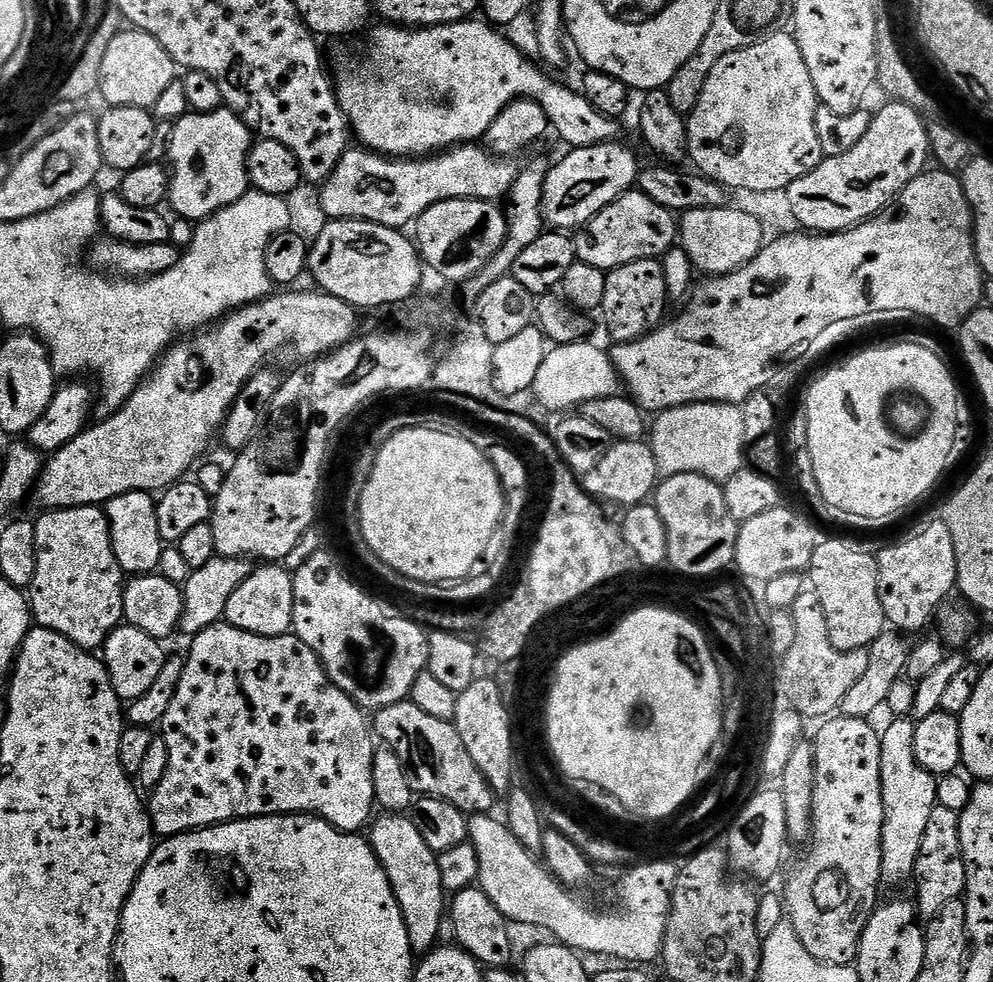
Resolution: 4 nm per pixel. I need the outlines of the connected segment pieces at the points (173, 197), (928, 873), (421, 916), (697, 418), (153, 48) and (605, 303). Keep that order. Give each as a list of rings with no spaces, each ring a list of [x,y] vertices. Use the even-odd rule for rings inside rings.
[[[227,106],[213,112],[189,111],[187,116],[175,121],[168,143],[167,163],[170,165],[167,203],[172,203],[175,215],[182,220],[199,222],[218,210],[238,202],[250,191],[248,183],[248,152],[254,143],[254,133],[240,121],[240,117]]]
[[[937,803],[934,814],[930,814],[926,834],[922,834],[922,850],[918,850],[918,862],[914,873],[915,884],[916,911],[928,922],[939,917],[942,906],[946,906],[946,902],[959,900],[964,894],[966,866],[960,841],[960,813],[947,809],[946,806],[939,803]]]
[[[384,814],[381,817],[380,821],[377,819],[371,825],[372,849],[382,870],[386,870],[386,878],[394,890],[394,898],[398,898],[413,953],[427,954],[437,947],[438,926],[446,917],[446,893],[442,886],[442,874],[438,874],[437,853],[426,846],[411,815]]]
[[[684,404],[680,408],[665,408],[655,417],[656,425],[651,425],[650,443],[652,453],[656,459],[656,470],[661,477],[674,474],[702,474],[706,478],[717,482],[729,480],[734,473],[745,467],[744,427],[742,426],[742,414],[735,404]]]
[[[122,30],[110,42],[106,49],[106,58],[102,58],[102,74],[100,75],[99,99],[104,99],[105,105],[138,106],[151,109],[154,102],[166,91],[170,82],[178,79],[178,65],[170,54],[158,42],[158,38],[150,38],[150,34],[139,30]]]
[[[659,259],[626,262],[626,266],[618,266],[606,275],[606,298],[602,298],[602,317],[608,332],[613,336],[616,344],[629,344],[632,340],[640,340],[647,332],[660,327],[666,319],[670,297],[666,286],[666,274],[663,263]]]

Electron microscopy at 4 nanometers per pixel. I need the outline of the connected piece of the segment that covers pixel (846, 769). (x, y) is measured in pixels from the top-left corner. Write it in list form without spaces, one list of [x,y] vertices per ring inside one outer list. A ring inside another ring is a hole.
[[[836,714],[825,719],[819,725],[821,728],[817,730],[816,736],[814,735],[816,769],[814,770],[814,806],[812,807],[812,838],[810,841],[812,849],[808,852],[808,860],[797,862],[796,869],[788,876],[788,885],[782,888],[782,899],[787,919],[792,921],[794,930],[807,953],[812,954],[818,962],[828,963],[830,966],[855,965],[860,939],[866,930],[868,919],[878,907],[876,895],[882,892],[880,871],[882,870],[882,818],[884,811],[882,810],[882,774],[880,773],[880,732],[877,729],[872,729],[868,723],[869,721],[865,718],[850,718],[843,714]]]

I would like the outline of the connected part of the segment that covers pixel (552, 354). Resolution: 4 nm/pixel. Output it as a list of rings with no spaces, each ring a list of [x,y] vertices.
[[[583,340],[555,345],[549,349],[531,386],[532,394],[535,394],[544,407],[566,412],[594,398],[614,396],[619,393],[620,379],[612,364],[611,355],[591,342]]]

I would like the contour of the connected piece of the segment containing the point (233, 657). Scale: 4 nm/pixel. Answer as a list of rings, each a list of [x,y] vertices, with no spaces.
[[[226,622],[211,624],[206,630],[202,630],[198,635],[191,637],[190,644],[192,644],[192,649],[186,652],[184,669],[182,670],[182,682],[178,682],[178,694],[174,694],[174,702],[170,702],[170,710],[166,710],[162,721],[162,729],[164,728],[162,738],[166,742],[166,750],[170,754],[170,762],[166,766],[166,774],[162,774],[162,782],[158,782],[158,786],[151,789],[150,796],[152,796],[152,801],[149,799],[146,804],[148,815],[152,817],[152,827],[155,835],[160,838],[165,836],[175,837],[178,834],[194,832],[199,828],[225,824],[230,820],[245,820],[251,816],[279,816],[281,814],[311,814],[319,816],[320,819],[325,820],[327,824],[332,824],[340,832],[359,833],[361,831],[360,827],[362,827],[364,823],[367,825],[369,821],[373,819],[372,808],[375,809],[377,807],[376,795],[374,794],[374,774],[372,773],[374,754],[376,753],[374,743],[372,744],[372,740],[374,741],[374,732],[370,727],[369,721],[368,724],[364,721],[364,716],[366,716],[365,709],[359,708],[359,706],[328,677],[323,664],[321,664],[318,657],[314,654],[314,650],[310,650],[310,646],[306,646],[294,634],[287,636],[259,636],[258,634],[250,634],[246,630],[238,630]]]

